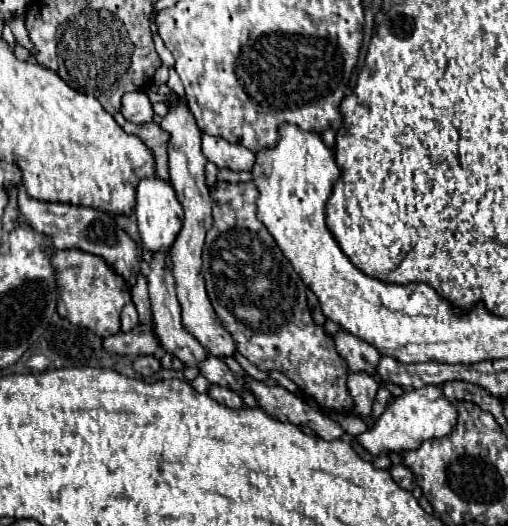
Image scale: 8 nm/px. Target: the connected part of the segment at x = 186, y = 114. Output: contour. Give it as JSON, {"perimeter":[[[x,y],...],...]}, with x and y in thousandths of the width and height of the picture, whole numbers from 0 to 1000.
{"perimeter":[[[350,186],[346,198],[331,202],[331,217],[327,224],[319,224],[315,240],[335,251],[335,274],[331,274],[331,297],[335,297],[335,346],[339,357],[346,361],[346,373],[354,376],[354,388],[362,395],[362,430],[358,441],[350,445],[339,475],[335,475],[335,494],[339,494],[339,525],[346,536],[346,559],[350,559],[350,574],[358,582],[358,616],[362,624],[406,662],[409,673],[441,681],[441,677],[457,677],[465,669],[465,650],[457,646],[457,639],[445,631],[445,624],[437,620],[437,612],[429,608],[417,574],[406,559],[406,544],[402,544],[402,529],[394,517],[398,506],[398,468],[402,468],[402,449],[409,441],[409,433],[417,430],[417,376],[413,376],[413,361],[406,354],[406,338],[402,338],[402,312],[406,312],[406,297],[394,285],[394,243],[378,221],[378,213],[370,209],[370,202]]]}

